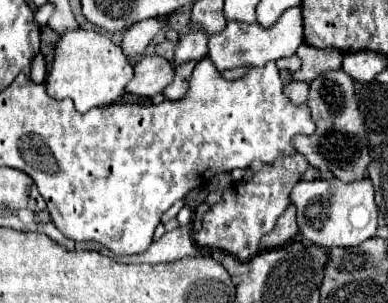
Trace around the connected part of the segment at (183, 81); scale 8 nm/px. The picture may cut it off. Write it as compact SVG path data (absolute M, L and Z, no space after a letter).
M187 63L185 67L181 65L179 69L175 69L173 83L169 87L165 87L163 95L167 99L181 99L187 93L187 89L189 89L189 77L191 77L193 69L195 69L195 63Z

